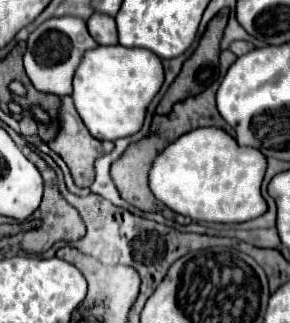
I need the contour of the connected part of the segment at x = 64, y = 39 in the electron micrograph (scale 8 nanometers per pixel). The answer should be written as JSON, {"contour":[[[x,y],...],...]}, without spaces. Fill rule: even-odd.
{"contour":[[[58,17],[48,19],[40,27],[36,27],[28,37],[28,51],[24,53],[24,69],[30,77],[32,85],[38,91],[54,93],[54,95],[70,95],[72,93],[72,77],[84,55],[84,51],[98,47],[98,43],[90,37],[86,29],[86,21],[78,17]]]}

